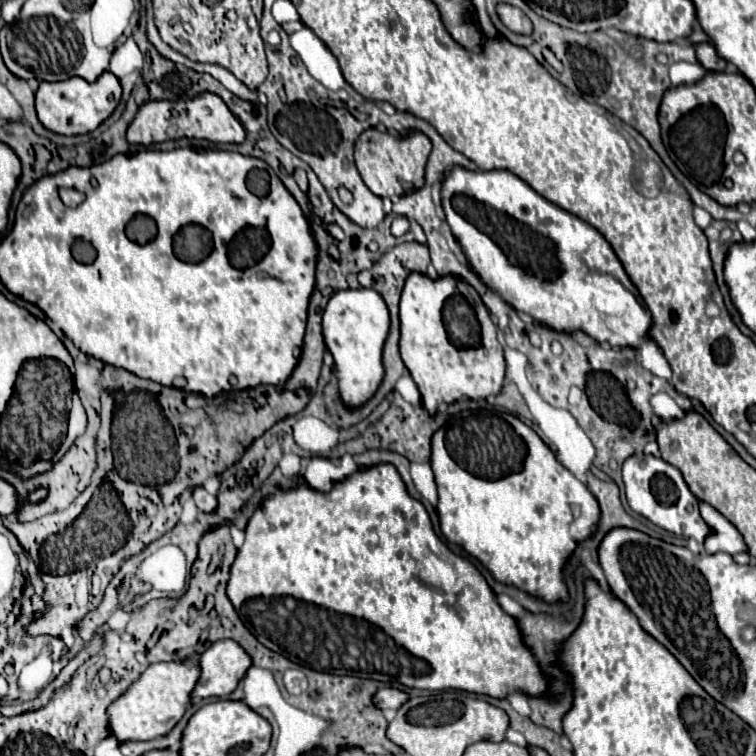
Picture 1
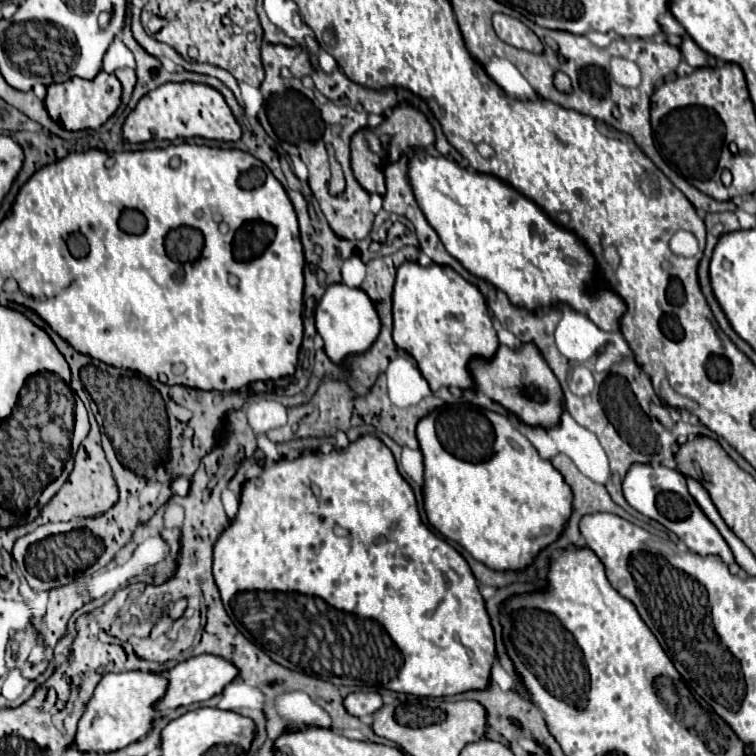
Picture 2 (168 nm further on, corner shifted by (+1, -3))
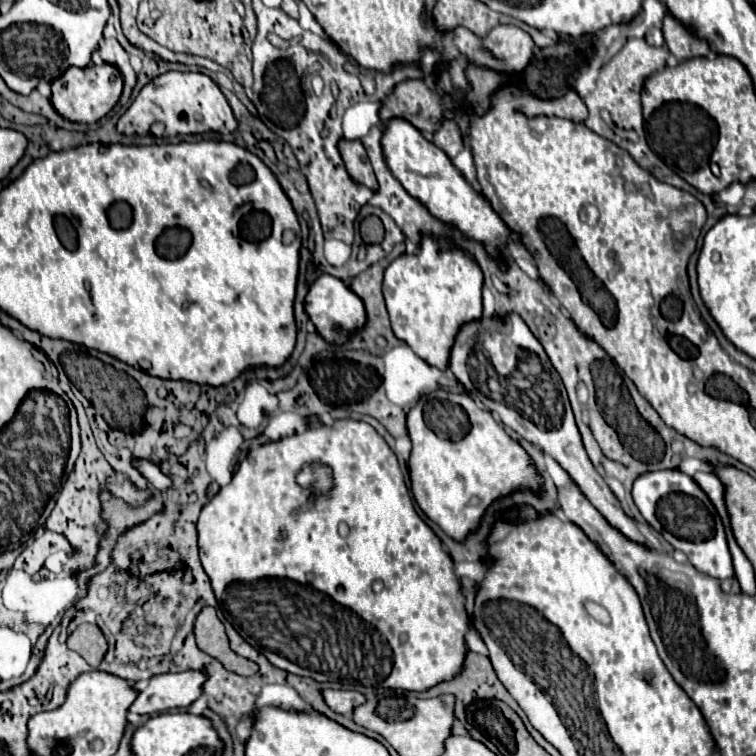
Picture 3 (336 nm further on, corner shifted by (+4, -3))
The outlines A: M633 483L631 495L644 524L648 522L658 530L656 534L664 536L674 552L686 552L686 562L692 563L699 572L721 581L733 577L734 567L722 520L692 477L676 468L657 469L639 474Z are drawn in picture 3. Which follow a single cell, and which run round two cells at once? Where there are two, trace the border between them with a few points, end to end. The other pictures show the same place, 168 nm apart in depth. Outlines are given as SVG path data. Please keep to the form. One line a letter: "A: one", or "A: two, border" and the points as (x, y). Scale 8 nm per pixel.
A: one

